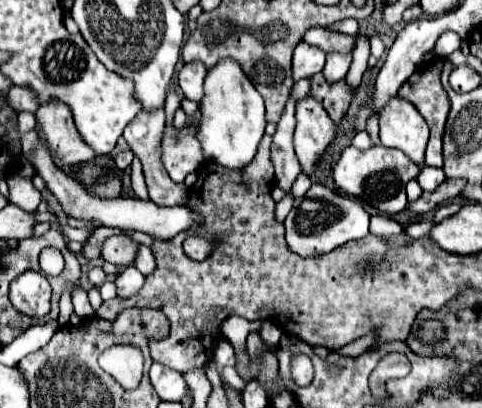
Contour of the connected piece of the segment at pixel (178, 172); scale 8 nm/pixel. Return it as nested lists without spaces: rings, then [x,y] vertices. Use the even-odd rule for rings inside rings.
[[[165,124],[161,138],[161,162],[173,182],[184,182],[185,176],[197,172],[205,162],[197,136],[187,130],[175,130],[173,124]]]

